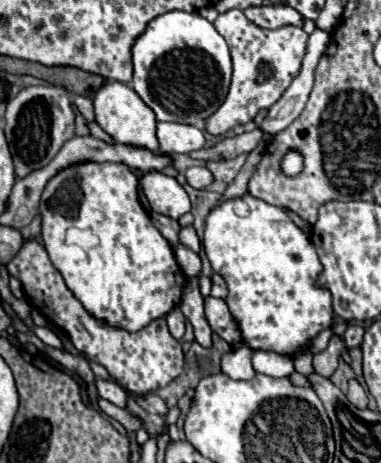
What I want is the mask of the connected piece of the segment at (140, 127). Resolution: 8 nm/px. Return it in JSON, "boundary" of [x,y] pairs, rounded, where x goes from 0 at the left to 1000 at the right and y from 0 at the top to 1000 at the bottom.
{"boundary":[[[278,175],[247,210],[247,244],[252,244],[252,266],[310,309],[331,313],[362,313],[362,317],[388,317],[399,326],[415,322],[409,305],[409,253],[394,231],[352,201],[352,192],[331,179],[315,175]]]}

